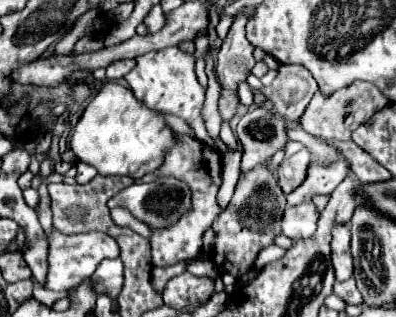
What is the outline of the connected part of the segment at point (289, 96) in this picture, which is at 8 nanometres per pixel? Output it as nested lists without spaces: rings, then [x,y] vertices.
[[[280,65],[278,77],[268,87],[264,87],[254,75],[249,75],[246,81],[266,95],[274,103],[274,109],[290,121],[300,119],[302,111],[314,97],[314,91],[318,91],[316,79],[302,65]]]

